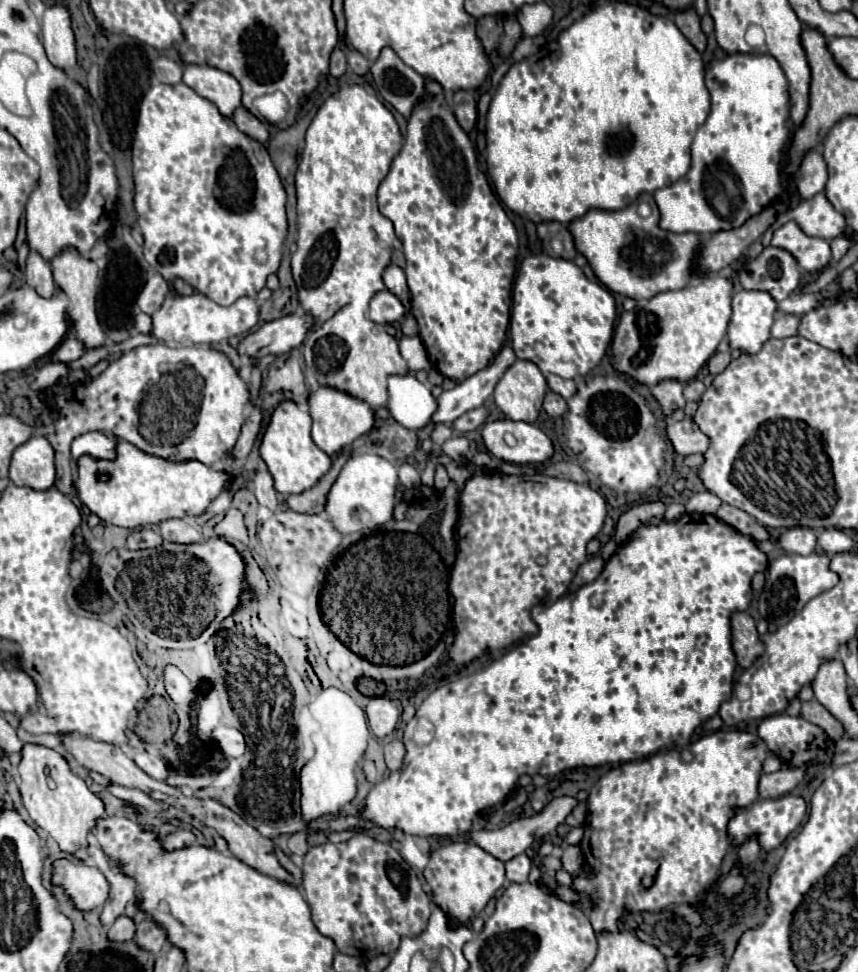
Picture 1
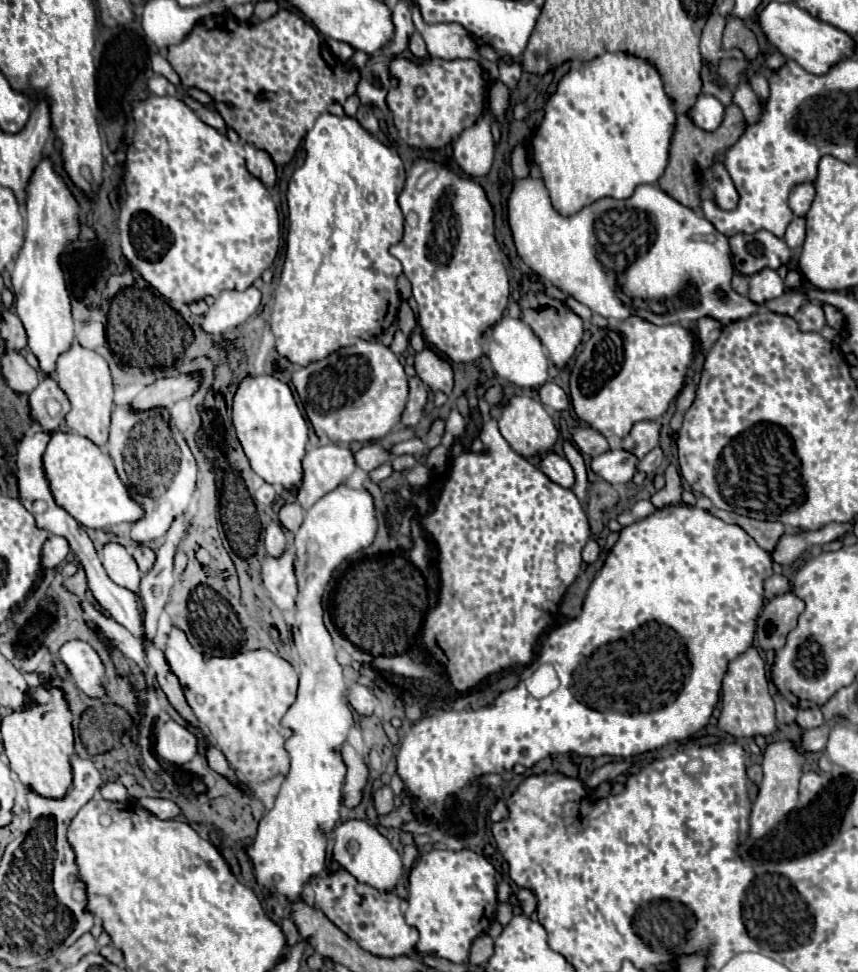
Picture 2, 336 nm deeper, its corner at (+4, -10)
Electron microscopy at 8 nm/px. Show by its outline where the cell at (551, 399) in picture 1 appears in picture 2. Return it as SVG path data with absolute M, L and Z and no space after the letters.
M575 428L573 430L573 442L587 456L599 456L611 448L607 444L607 440L593 428Z

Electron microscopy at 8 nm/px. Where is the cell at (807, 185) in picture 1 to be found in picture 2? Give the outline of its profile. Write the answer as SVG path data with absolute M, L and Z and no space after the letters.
M799 184L791 190L789 194L789 206L795 216L805 216L807 210L811 208L811 202L815 198L815 188L813 184Z

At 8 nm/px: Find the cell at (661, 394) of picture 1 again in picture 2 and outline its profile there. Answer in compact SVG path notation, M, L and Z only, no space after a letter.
M637 422L629 436L621 440L621 448L631 452L635 458L643 458L659 444L659 424L657 422Z

